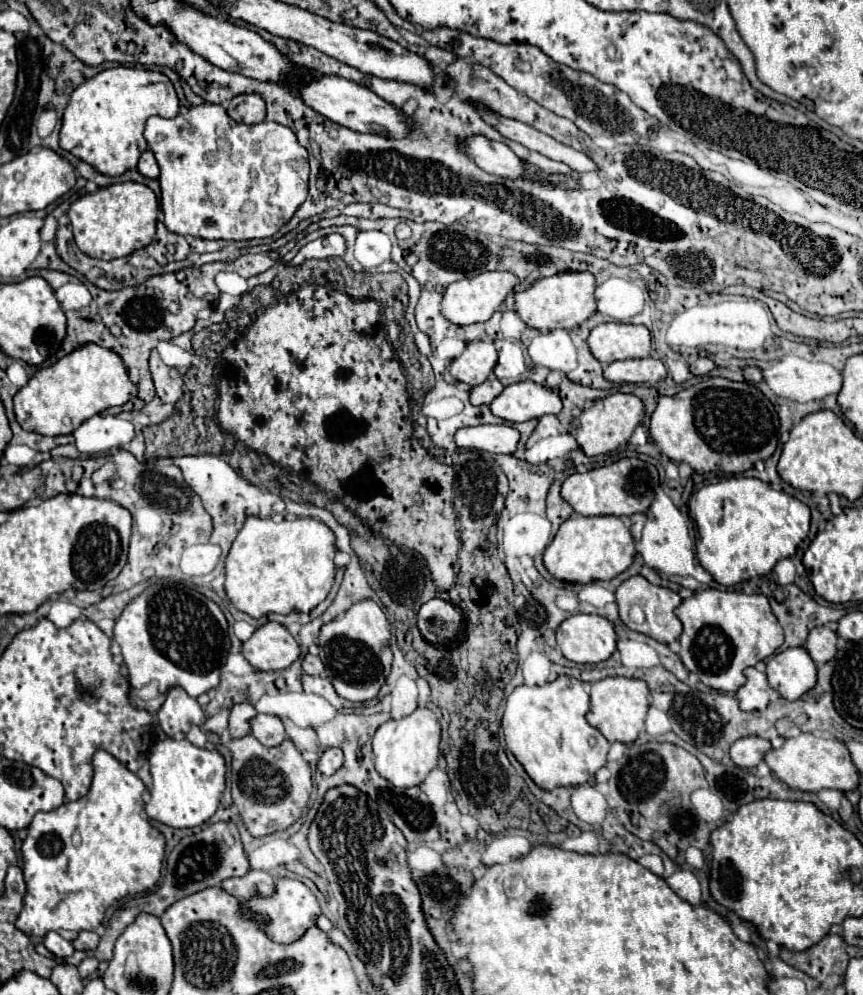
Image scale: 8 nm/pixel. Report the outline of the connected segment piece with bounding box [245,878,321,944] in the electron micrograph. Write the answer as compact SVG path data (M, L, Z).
M279 878L277 880L277 890L273 896L269 898L251 898L245 902L247 908L251 908L253 912L257 914L265 914L269 918L269 924L267 924L267 934L271 940L275 942L283 942L283 944L289 944L289 942L295 942L299 938L303 938L303 934L315 926L315 920L319 918L321 914L321 908L319 908L319 902L317 898L313 896L313 892L299 880L289 880L289 878Z

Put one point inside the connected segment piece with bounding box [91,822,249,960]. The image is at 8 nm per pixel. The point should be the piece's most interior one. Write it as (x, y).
(201, 860)

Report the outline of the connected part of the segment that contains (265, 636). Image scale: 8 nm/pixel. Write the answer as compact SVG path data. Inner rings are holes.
M269 622L257 628L255 634L243 642L241 652L255 670L271 672L289 668L299 658L301 648L285 626Z

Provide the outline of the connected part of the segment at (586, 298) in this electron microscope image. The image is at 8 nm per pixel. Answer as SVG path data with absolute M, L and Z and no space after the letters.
M563 272L541 278L531 288L515 294L515 310L521 320L535 330L575 328L595 312L595 276L589 272Z

